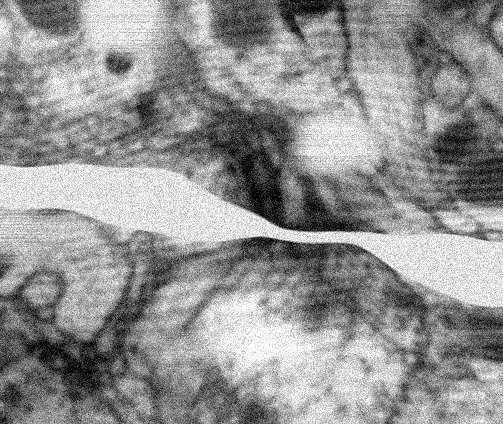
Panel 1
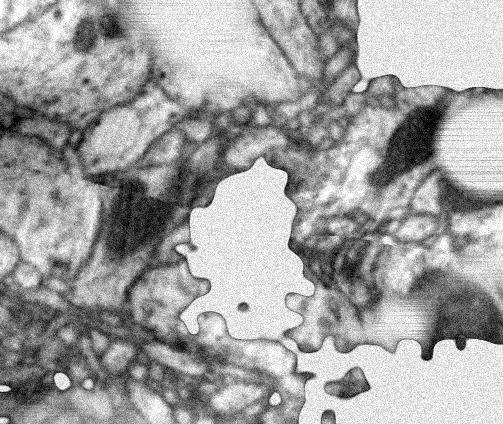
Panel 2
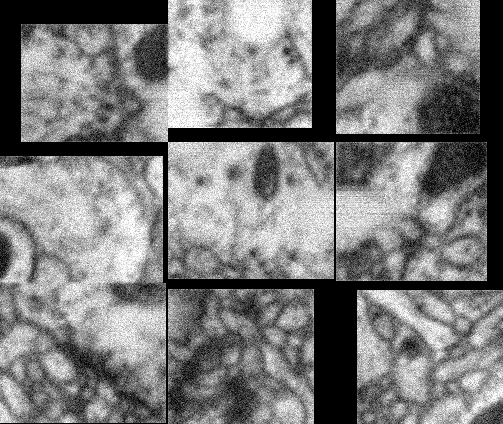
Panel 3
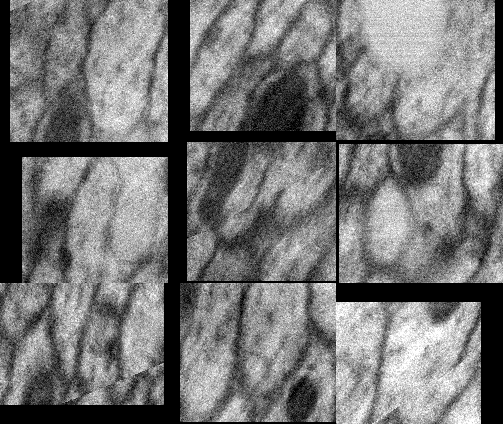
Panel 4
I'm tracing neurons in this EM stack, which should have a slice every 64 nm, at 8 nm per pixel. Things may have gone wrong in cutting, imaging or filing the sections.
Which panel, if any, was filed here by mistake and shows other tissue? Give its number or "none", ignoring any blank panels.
4

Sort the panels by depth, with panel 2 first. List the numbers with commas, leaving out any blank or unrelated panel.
2, 3, 1

